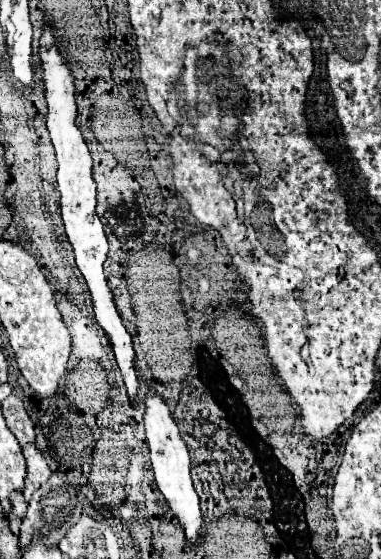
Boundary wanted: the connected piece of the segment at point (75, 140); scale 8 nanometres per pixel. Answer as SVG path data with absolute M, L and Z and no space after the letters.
M51 25L43 27L43 35L39 39L39 57L41 57L41 65L39 65L41 79L45 85L45 101L49 105L47 129L51 133L51 141L53 141L53 147L57 151L57 161L59 161L57 191L61 195L61 215L63 215L63 223L65 223L65 235L67 235L73 251L75 251L77 267L89 285L93 307L95 307L95 319L105 329L105 333L113 345L117 365L123 373L127 393L131 395L131 401L133 401L137 395L137 389L139 389L139 375L135 369L135 351L131 345L131 335L123 327L121 317L115 309L113 293L111 293L107 279L105 279L105 273L103 273L103 263L107 259L107 237L105 237L105 231L103 231L99 217L95 213L95 181L91 177L91 167L93 167L91 153L87 149L87 143L85 143L81 131L75 125L75 117L77 117L75 77L71 75L67 61L59 53L59 41L57 41Z

